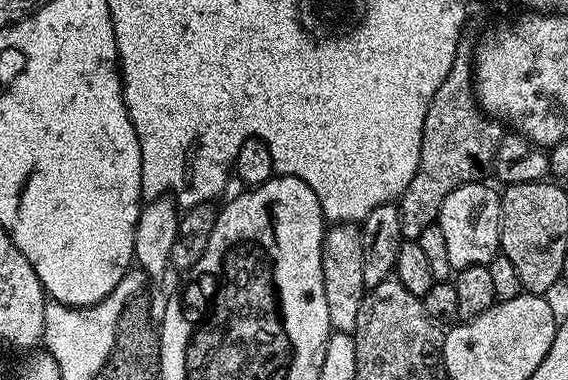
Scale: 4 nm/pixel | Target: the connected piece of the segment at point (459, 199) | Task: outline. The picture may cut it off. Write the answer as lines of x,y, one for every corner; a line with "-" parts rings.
484,181
468,182
447,200
443,200
443,208
439,212
436,225
443,228
443,236
447,243
447,256
451,259
454,271
466,270
472,266
488,266
489,261
496,258
501,248
501,196

